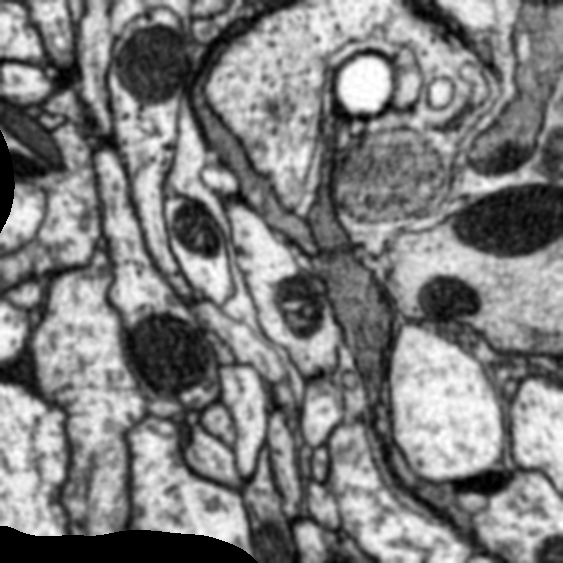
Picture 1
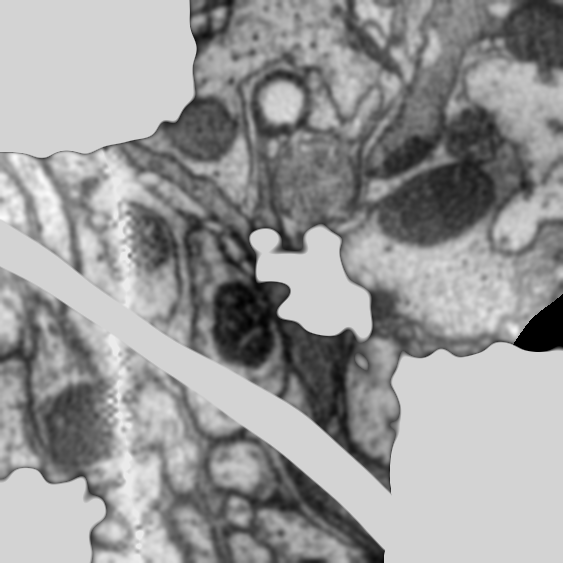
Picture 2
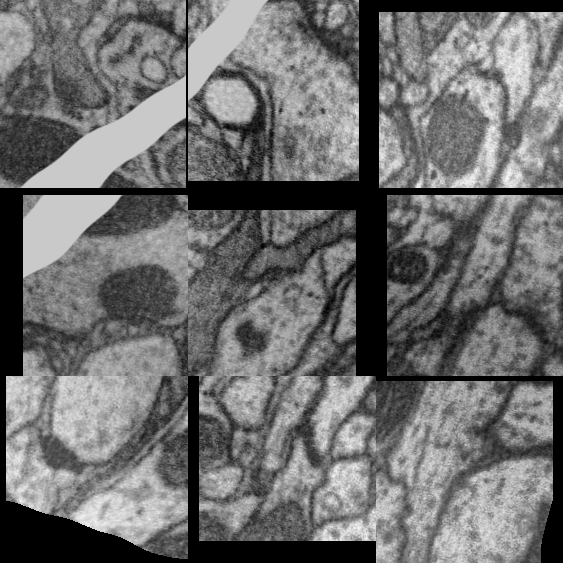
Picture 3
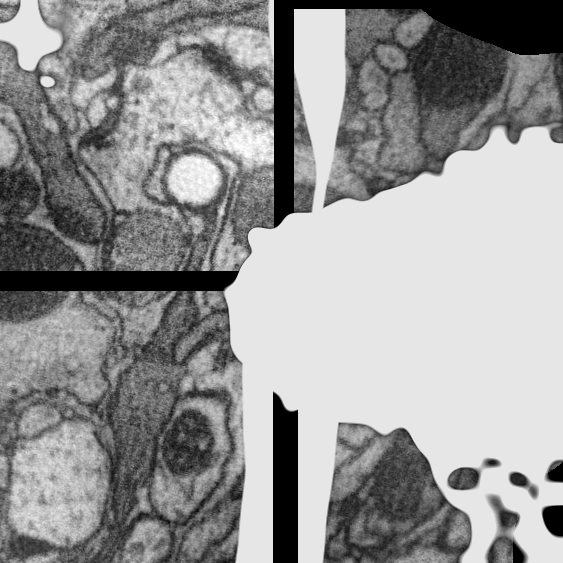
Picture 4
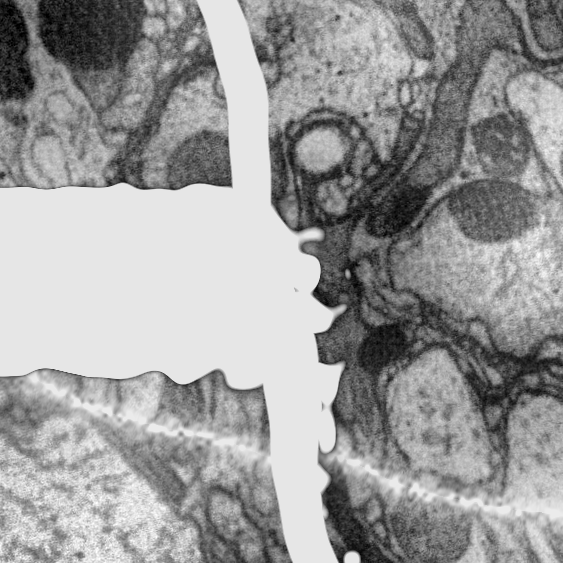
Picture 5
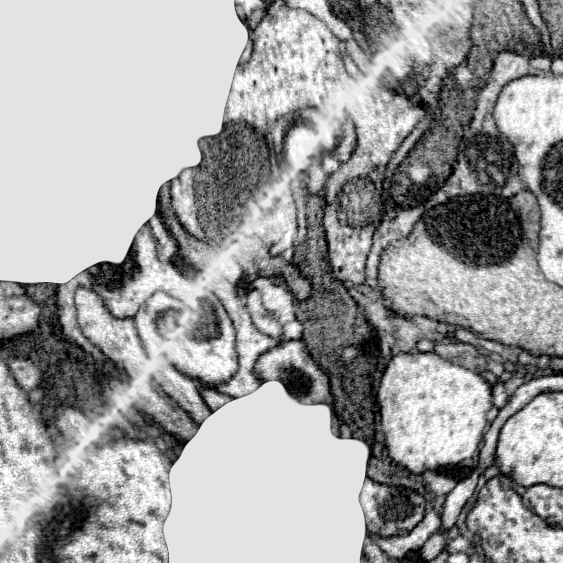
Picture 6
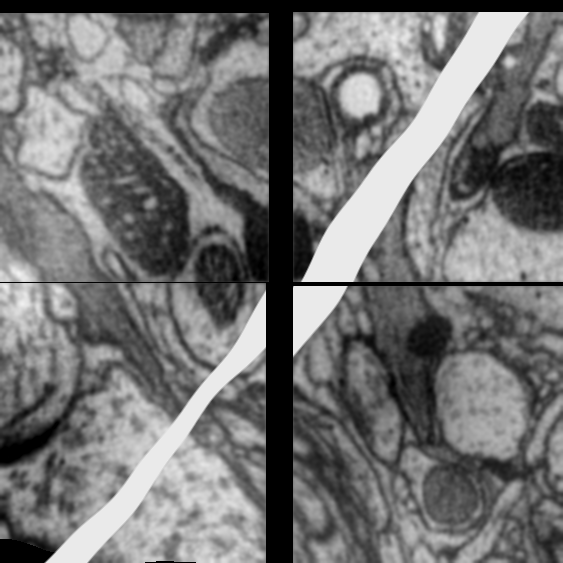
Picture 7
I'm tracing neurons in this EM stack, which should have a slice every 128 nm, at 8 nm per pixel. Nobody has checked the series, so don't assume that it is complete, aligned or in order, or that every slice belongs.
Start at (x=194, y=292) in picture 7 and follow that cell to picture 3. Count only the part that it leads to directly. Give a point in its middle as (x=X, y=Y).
(x=398, y=280)

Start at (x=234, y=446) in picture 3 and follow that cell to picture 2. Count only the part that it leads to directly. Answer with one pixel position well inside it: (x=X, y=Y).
(x=238, y=510)

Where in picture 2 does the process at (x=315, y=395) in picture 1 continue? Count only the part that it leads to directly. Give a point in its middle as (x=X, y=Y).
(x=234, y=464)

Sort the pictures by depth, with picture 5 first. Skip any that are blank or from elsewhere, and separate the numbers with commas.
5, 7, 6, 4, 2, 1, 3

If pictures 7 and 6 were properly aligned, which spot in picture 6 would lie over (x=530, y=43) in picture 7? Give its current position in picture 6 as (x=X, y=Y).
(x=469, y=63)

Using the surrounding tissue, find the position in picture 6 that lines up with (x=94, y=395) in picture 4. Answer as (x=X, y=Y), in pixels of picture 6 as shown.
(x=397, y=329)

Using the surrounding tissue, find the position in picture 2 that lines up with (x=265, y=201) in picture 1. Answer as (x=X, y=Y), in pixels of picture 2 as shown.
(x=209, y=197)

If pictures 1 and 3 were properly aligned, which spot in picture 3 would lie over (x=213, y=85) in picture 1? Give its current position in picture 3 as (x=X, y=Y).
(x=399, y=157)

